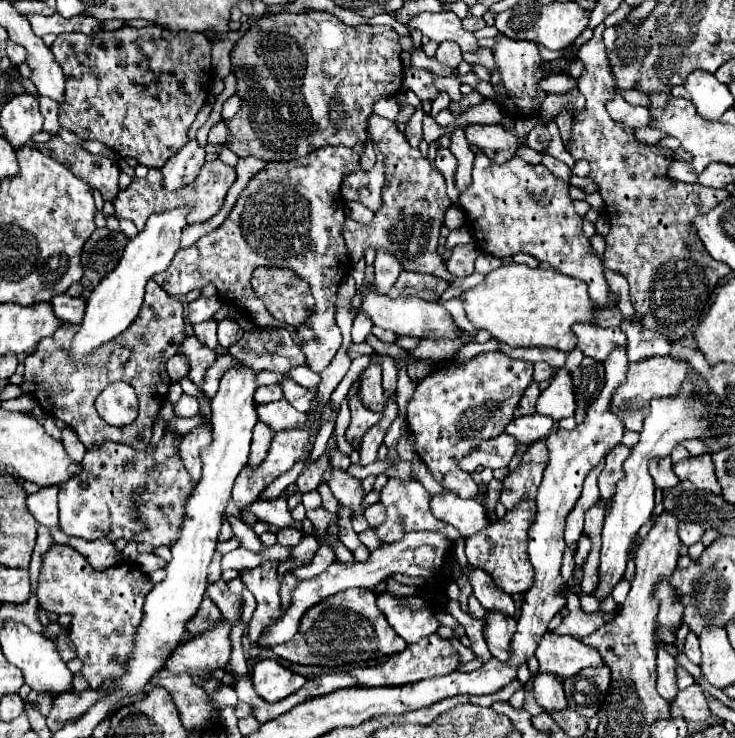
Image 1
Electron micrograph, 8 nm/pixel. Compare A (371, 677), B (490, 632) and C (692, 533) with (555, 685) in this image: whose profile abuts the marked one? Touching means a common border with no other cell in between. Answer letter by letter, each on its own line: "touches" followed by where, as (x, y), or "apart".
A: apart
B: apart
C: apart

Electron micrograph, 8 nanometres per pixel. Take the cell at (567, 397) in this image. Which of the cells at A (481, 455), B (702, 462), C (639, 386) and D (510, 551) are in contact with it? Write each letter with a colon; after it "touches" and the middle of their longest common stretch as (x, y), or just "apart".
A: apart
B: apart
C: apart
D: apart

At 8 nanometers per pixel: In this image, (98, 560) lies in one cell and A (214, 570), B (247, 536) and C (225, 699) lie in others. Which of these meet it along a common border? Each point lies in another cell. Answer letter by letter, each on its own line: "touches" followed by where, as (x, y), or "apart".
A: apart
B: apart
C: apart

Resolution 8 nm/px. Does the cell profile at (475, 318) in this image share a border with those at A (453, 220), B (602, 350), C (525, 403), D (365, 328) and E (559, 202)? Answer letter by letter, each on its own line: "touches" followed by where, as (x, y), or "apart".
A: apart
B: touches (573, 331)
C: apart
D: apart
E: touches (581, 280)

